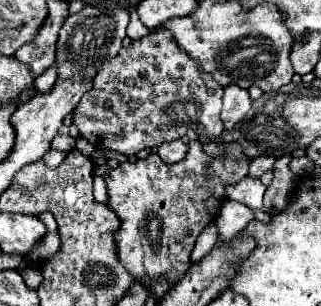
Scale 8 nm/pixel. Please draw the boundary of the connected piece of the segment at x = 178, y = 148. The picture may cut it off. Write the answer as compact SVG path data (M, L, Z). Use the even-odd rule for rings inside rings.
M173 140L173 142L163 142L159 148L157 148L157 154L161 156L163 162L167 164L175 164L175 162L181 162L187 154L187 144L183 140Z

